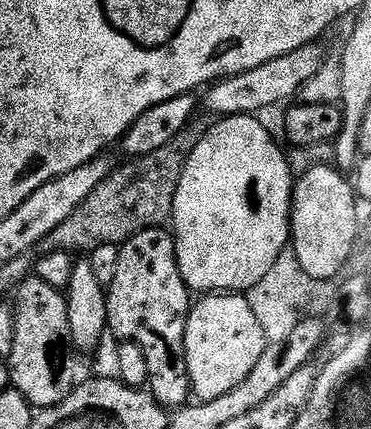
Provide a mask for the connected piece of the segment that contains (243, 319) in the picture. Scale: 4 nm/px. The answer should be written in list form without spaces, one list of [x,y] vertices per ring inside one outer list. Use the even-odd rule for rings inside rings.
[[[227,291],[195,300],[186,324],[186,366],[193,396],[204,402],[228,395],[232,387],[248,379],[267,346],[264,328],[246,295]]]

